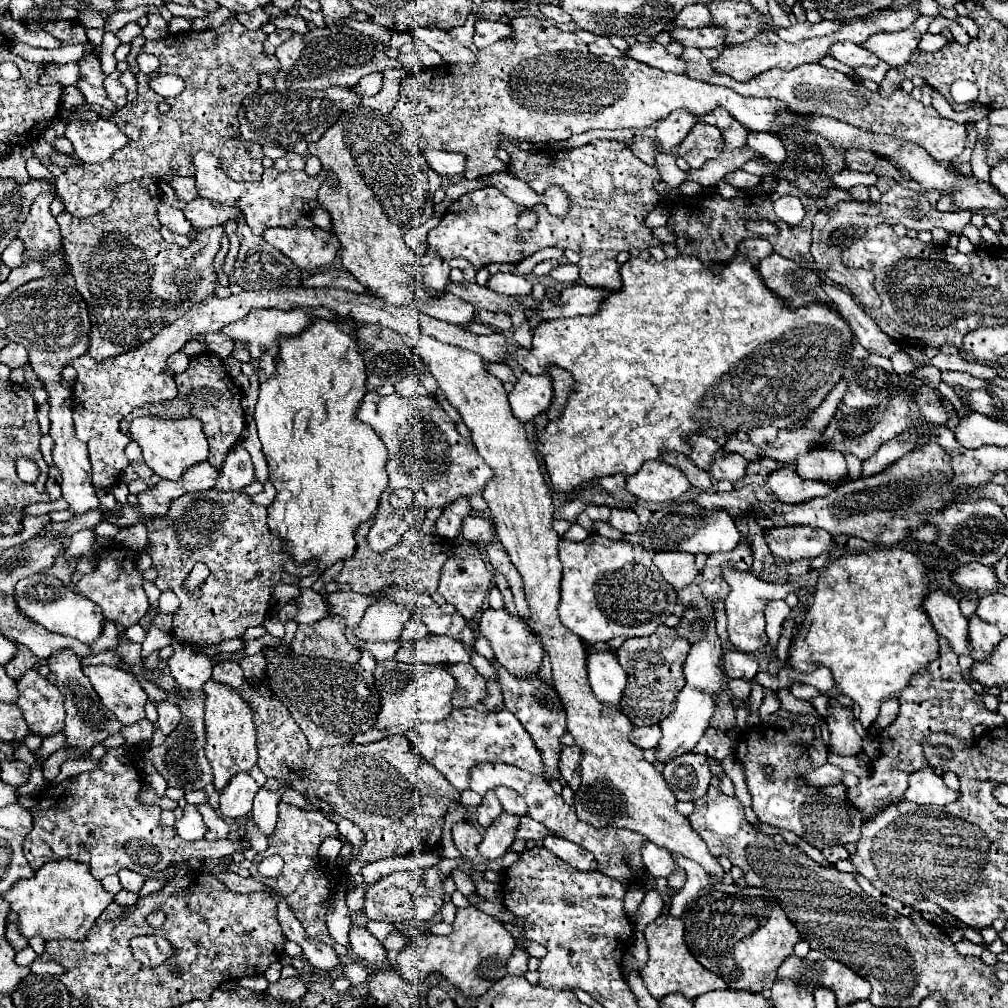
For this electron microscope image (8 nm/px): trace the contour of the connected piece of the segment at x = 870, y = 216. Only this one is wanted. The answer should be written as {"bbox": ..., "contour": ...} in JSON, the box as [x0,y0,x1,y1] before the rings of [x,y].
{"bbox":[812,184,970,308],"contour":[[[896,184],[886,194],[882,194],[882,198],[878,202],[850,200],[850,202],[838,202],[836,206],[826,208],[824,212],[818,212],[812,220],[812,256],[814,256],[814,262],[818,264],[818,270],[822,270],[834,284],[848,288],[866,308],[880,308],[880,298],[872,286],[874,274],[866,272],[866,270],[848,270],[840,260],[840,254],[844,248],[852,246],[858,238],[862,238],[866,228],[870,228],[870,226],[902,224],[904,228],[910,228],[916,232],[932,230],[934,226],[938,226],[938,228],[948,230],[950,234],[960,234],[968,222],[970,222],[968,212],[960,212],[960,214],[938,212],[934,208],[934,204],[930,204],[922,192],[908,190],[900,184]]]}

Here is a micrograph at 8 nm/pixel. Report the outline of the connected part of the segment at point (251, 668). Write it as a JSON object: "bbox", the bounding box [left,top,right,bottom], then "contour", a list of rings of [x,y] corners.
{"bbox":[238,654,266,682],"contour":[[[256,654],[256,656],[244,656],[244,658],[238,660],[238,664],[240,664],[240,668],[244,670],[246,680],[250,680],[250,682],[262,680],[264,670],[266,670],[266,662],[264,662],[264,656],[262,656],[262,654]]]}

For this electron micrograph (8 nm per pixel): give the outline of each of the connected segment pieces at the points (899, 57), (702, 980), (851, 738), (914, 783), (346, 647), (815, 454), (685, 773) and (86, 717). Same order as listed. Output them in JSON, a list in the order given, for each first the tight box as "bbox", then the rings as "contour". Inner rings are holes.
[{"bbox":[862,16,932,68],"contour":[[[920,16],[910,30],[902,30],[902,32],[878,32],[874,36],[870,36],[862,48],[870,50],[872,54],[876,54],[882,62],[886,62],[890,68],[898,68],[908,64],[910,54],[914,52],[914,48],[920,42],[920,36],[928,30],[928,24],[932,22],[932,18]]]},{"bbox":[642,916,726,1000],"contour":[[[658,916],[652,924],[646,926],[644,936],[648,940],[648,964],[642,970],[642,980],[648,988],[648,992],[654,998],[664,998],[674,992],[682,992],[688,1000],[696,1000],[700,994],[710,990],[726,990],[726,982],[712,974],[710,970],[704,970],[690,954],[684,942],[684,922],[674,916]]]},{"bbox":[828,702,862,756],"contour":[[[836,702],[828,708],[828,730],[830,744],[828,750],[838,756],[856,756],[862,752],[862,738],[854,730],[854,714],[850,708],[842,708]]]},{"bbox":[904,768,960,806],"contour":[[[922,768],[916,774],[910,774],[910,784],[904,792],[904,800],[916,802],[916,804],[936,804],[936,806],[946,806],[954,802],[960,794],[946,788],[944,780],[934,774],[934,770]]]},{"bbox":[290,616,360,664],"contour":[[[326,616],[324,620],[318,620],[314,624],[298,624],[290,648],[296,654],[306,654],[312,658],[356,664],[360,660],[360,648],[348,642],[344,628],[346,620],[342,616]]]},{"bbox":[796,446,846,482],"contour":[[[816,446],[804,454],[798,454],[796,472],[802,478],[836,482],[836,478],[846,474],[846,460],[840,450]]]},{"bbox":[662,752,712,802],"contour":[[[686,752],[682,756],[672,758],[664,766],[662,774],[668,788],[674,792],[676,800],[682,802],[694,802],[702,798],[712,778],[708,768],[708,758],[694,752]]]},{"bbox":[48,650,122,754],"contour":[[[60,650],[60,654],[54,654],[52,658],[48,658],[48,668],[56,676],[58,690],[64,694],[64,704],[66,704],[66,742],[64,742],[64,748],[76,748],[82,754],[86,754],[109,735],[114,735],[122,730],[122,724],[118,722],[118,718],[102,704],[100,696],[96,696],[94,688],[90,686],[90,680],[82,674],[80,658],[72,656],[70,650]]]}]

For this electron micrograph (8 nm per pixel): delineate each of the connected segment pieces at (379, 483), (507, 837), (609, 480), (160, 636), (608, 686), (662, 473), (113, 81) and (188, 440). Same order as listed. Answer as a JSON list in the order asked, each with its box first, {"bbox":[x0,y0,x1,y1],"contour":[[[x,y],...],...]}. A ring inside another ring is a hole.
[{"bbox":[254,320,388,574],"contour":[[[314,320],[314,324],[308,326],[308,330],[304,330],[304,334],[300,334],[296,338],[280,338],[280,362],[276,364],[276,376],[268,378],[264,384],[260,384],[260,392],[258,392],[254,420],[256,420],[256,426],[258,426],[258,436],[260,436],[260,442],[262,442],[262,452],[264,452],[266,460],[268,460],[270,482],[276,488],[276,498],[268,506],[268,528],[270,528],[270,532],[276,538],[282,540],[282,552],[288,554],[294,564],[306,566],[310,562],[318,562],[316,572],[320,572],[320,574],[326,568],[330,568],[332,564],[354,556],[354,552],[356,552],[354,532],[358,530],[360,524],[364,524],[366,520],[374,518],[380,494],[388,488],[388,474],[384,470],[384,462],[388,460],[386,458],[388,452],[384,450],[384,444],[380,442],[380,438],[376,438],[376,432],[368,424],[364,424],[364,422],[360,422],[356,418],[356,406],[360,404],[360,398],[364,394],[366,394],[364,362],[360,362],[360,352],[356,350],[356,336],[344,334],[336,324],[326,322],[326,320]]]},{"bbox":[478,814,520,860],"contour":[[[500,814],[492,826],[486,828],[486,838],[480,842],[478,850],[482,856],[486,856],[488,860],[500,858],[504,852],[508,852],[510,844],[514,842],[514,834],[516,828],[520,824],[520,816],[514,814]]]},{"bbox":[600,474,636,502],"contour":[[[614,474],[614,476],[606,476],[600,480],[600,486],[612,494],[616,500],[628,500],[628,502],[634,502],[636,498],[632,498],[632,494],[626,490],[626,476],[622,478],[620,474]]]},{"bbox":[142,624,172,656],"contour":[[[150,624],[150,626],[148,626],[146,640],[144,640],[144,644],[142,644],[142,654],[148,656],[150,652],[160,650],[160,648],[164,648],[164,646],[168,646],[168,644],[172,644],[172,634],[156,628],[154,624]]]},{"bbox":[586,650,626,704],"contour":[[[588,650],[586,670],[596,698],[602,702],[608,700],[612,704],[618,704],[622,690],[626,686],[626,674],[616,654],[610,650],[596,650],[596,652]]]},{"bbox":[628,460,688,502],"contour":[[[648,460],[638,474],[628,478],[628,490],[644,502],[680,500],[688,488],[688,478],[664,460]]]},{"bbox":[104,70,128,110],"contour":[[[116,70],[116,72],[108,74],[108,78],[106,78],[106,82],[104,82],[104,86],[106,86],[106,96],[114,102],[116,110],[124,108],[126,102],[128,102],[128,92],[126,92],[126,88],[120,84],[120,76],[122,76],[122,72]]]},{"bbox":[130,416,208,480],"contour":[[[152,416],[134,418],[130,424],[130,436],[136,440],[142,448],[144,462],[150,466],[150,470],[160,476],[162,480],[180,480],[182,474],[200,462],[206,462],[208,458],[208,442],[204,438],[200,422],[196,418],[182,418],[182,420],[160,420]]]}]

